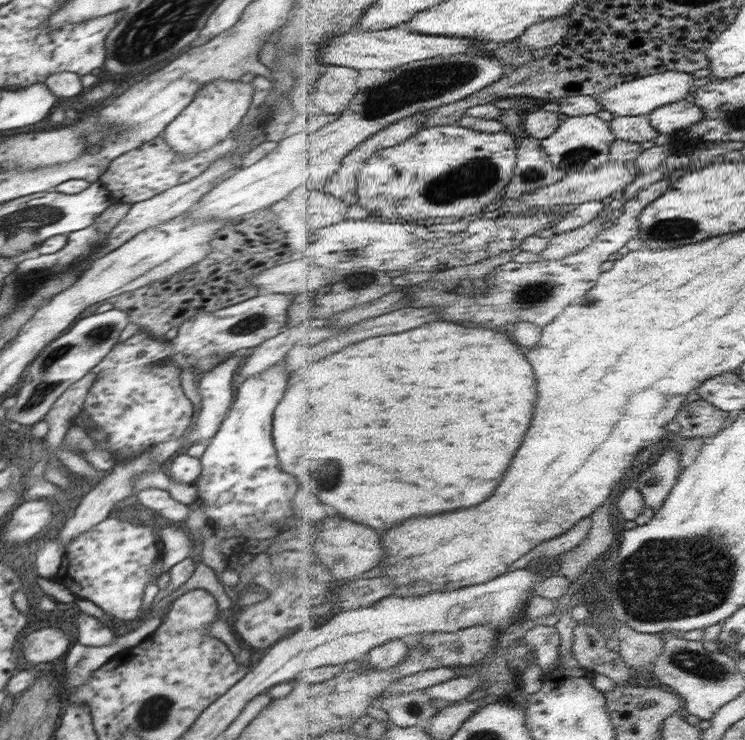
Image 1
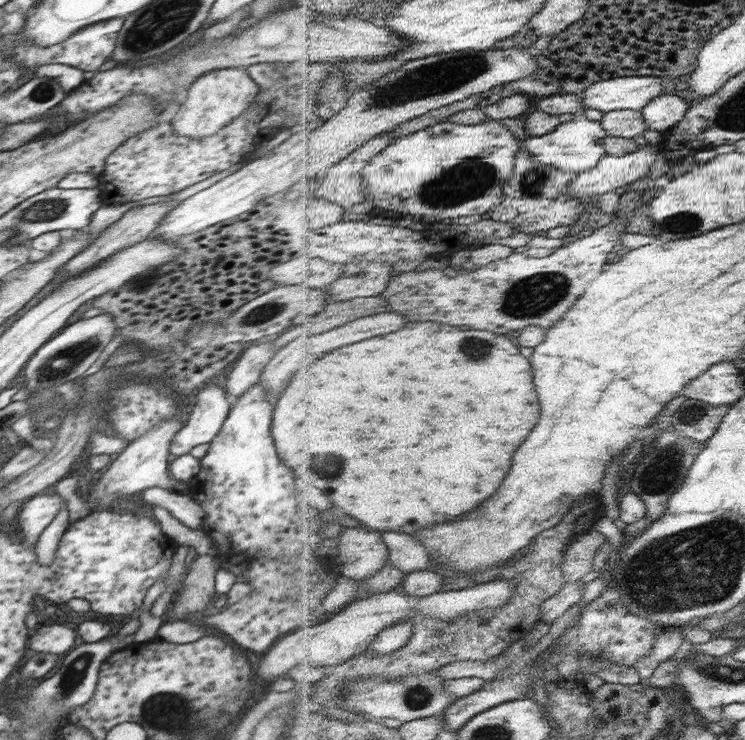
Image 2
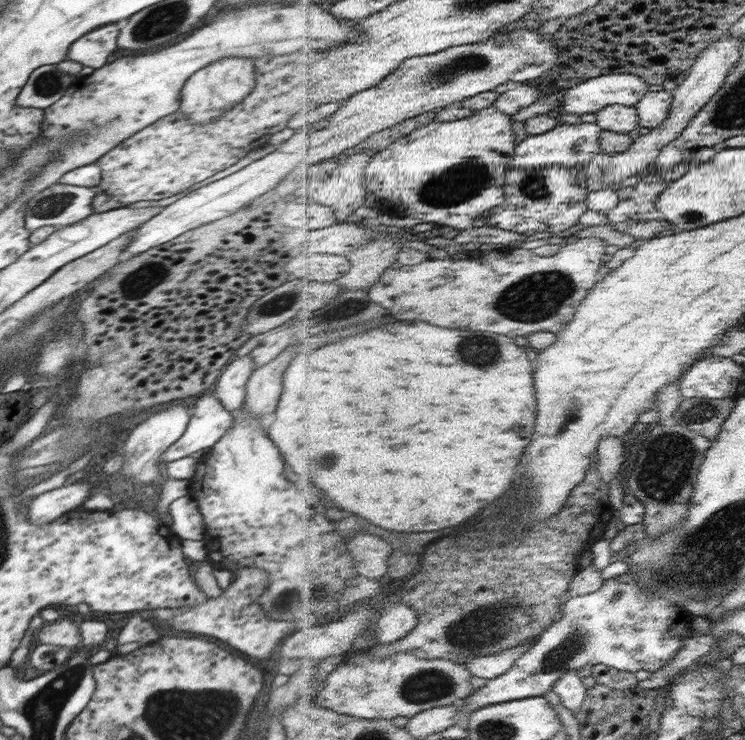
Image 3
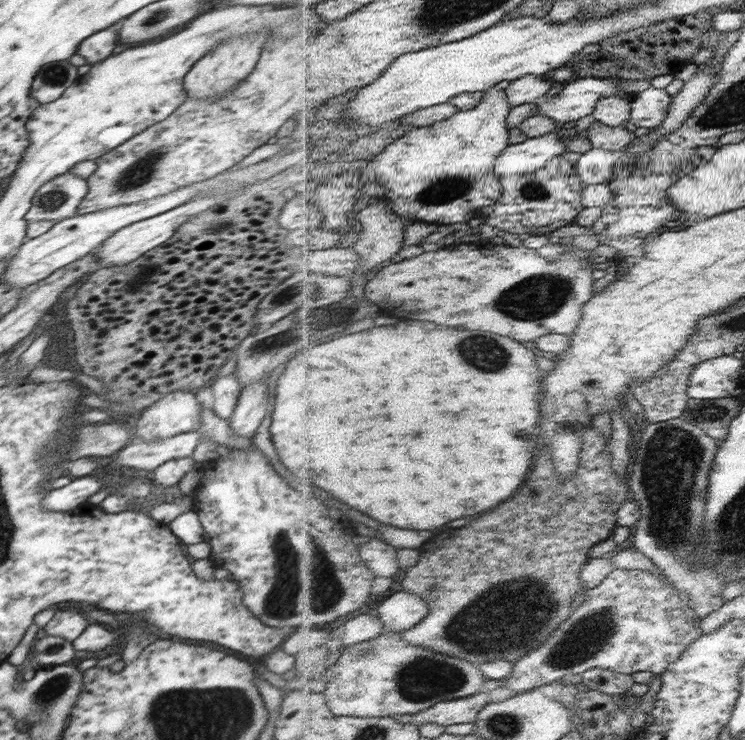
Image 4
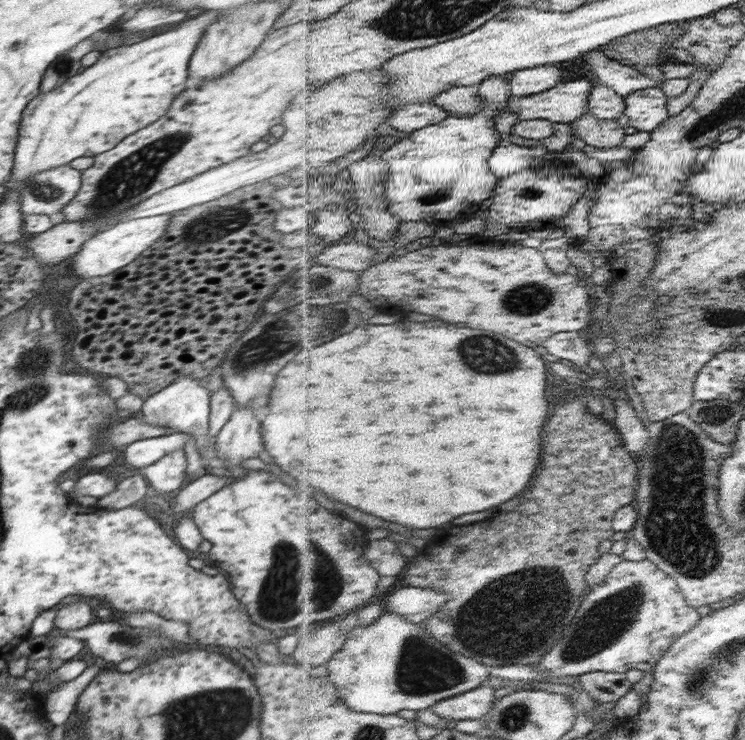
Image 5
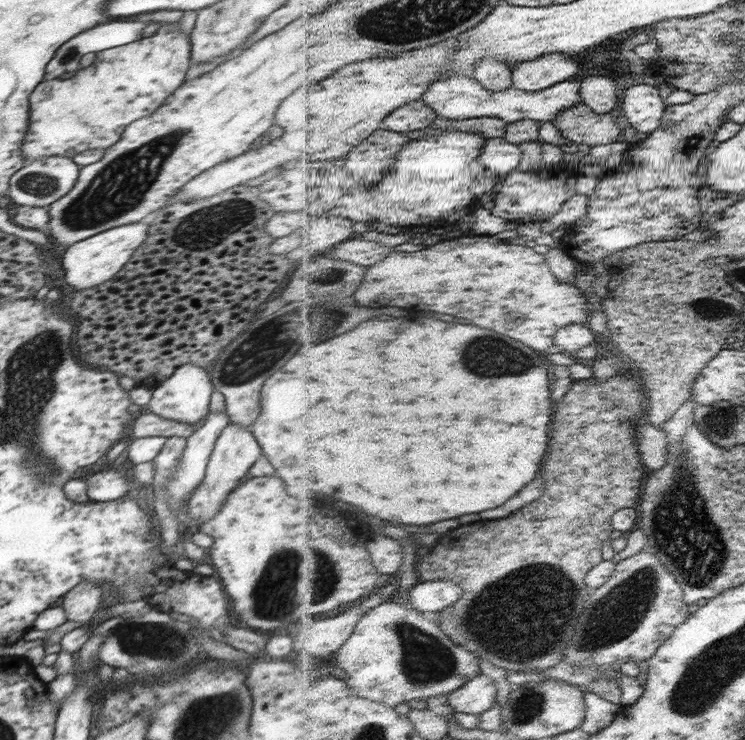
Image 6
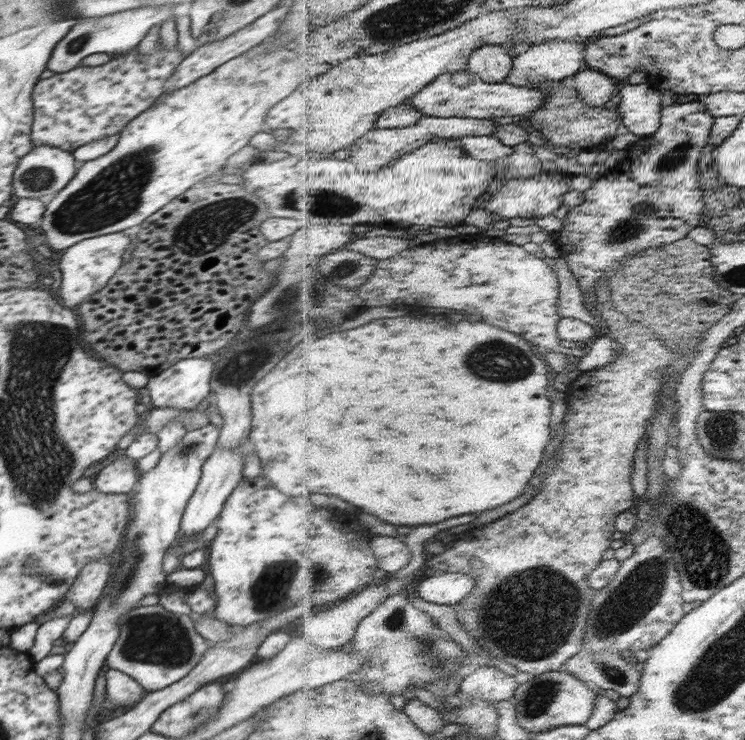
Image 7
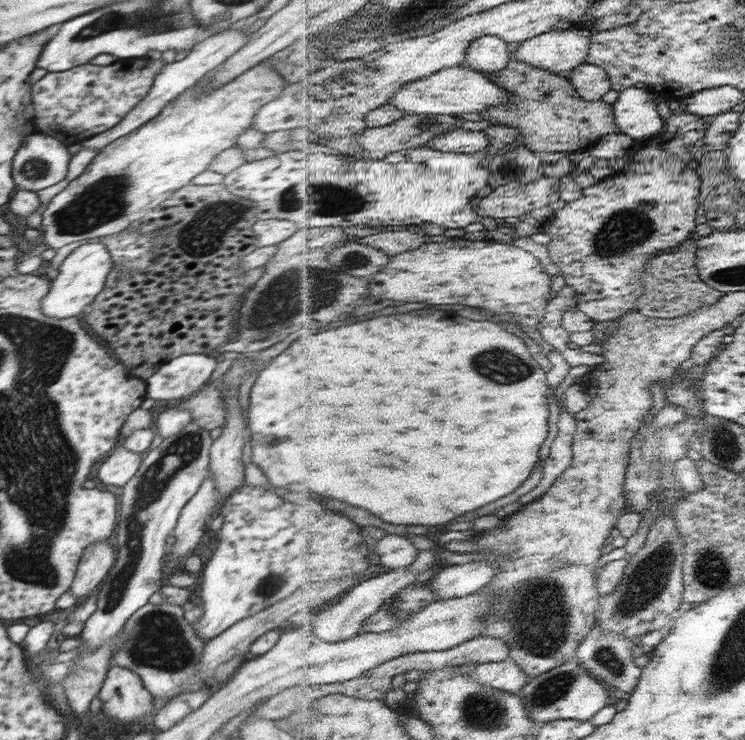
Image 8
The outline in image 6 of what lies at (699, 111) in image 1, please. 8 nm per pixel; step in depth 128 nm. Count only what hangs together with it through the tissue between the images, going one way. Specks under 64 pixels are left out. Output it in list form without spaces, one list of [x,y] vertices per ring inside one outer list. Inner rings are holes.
[[[636,84],[628,87],[624,95],[623,112],[630,126],[647,135],[661,128],[668,110],[661,87]]]

